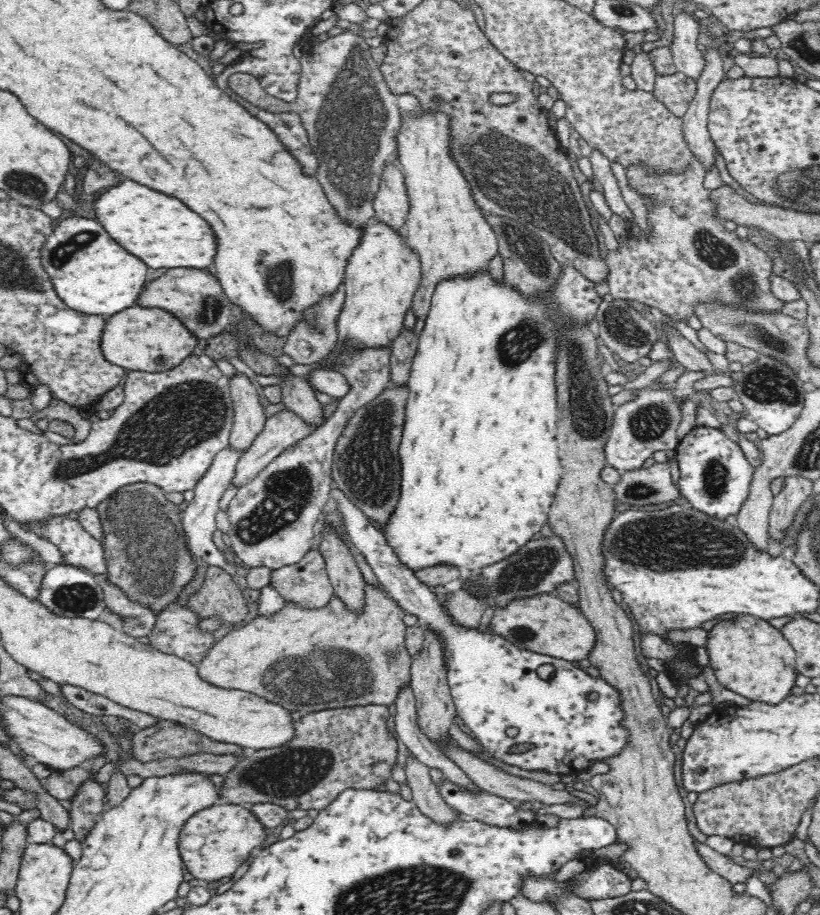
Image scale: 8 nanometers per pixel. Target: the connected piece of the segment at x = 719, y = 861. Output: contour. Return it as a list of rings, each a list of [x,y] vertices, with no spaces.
[[[695,838],[694,845],[696,845],[700,857],[704,859],[708,867],[720,876],[723,876],[726,880],[729,880],[733,885],[736,883],[746,883],[751,875],[758,876],[761,873],[758,869],[751,869],[734,863],[734,860],[729,859],[722,853],[714,851],[706,843],[699,842]]]

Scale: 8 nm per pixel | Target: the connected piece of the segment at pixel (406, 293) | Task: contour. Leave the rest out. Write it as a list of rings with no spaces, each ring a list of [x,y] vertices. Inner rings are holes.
[[[377,220],[366,223],[364,227],[366,227],[366,235],[363,236],[364,240],[362,240],[362,243],[360,243],[359,246],[356,247],[356,250],[351,254],[351,258],[348,261],[348,266],[345,270],[346,276],[343,281],[345,298],[344,304],[340,310],[340,314],[338,314],[336,320],[336,344],[332,346],[332,349],[330,349],[324,357],[321,357],[320,360],[318,360],[318,366],[316,366],[317,369],[312,369],[311,372],[314,372],[314,370],[340,372],[340,370],[342,370],[342,368],[346,366],[346,355],[344,354],[347,354],[347,356],[351,358],[350,354],[352,354],[352,352],[360,352],[366,350],[382,350],[390,352],[391,348],[394,347],[395,340],[399,338],[400,334],[402,334],[405,328],[404,316],[406,316],[406,312],[410,310],[410,306],[412,306],[412,303],[414,302],[415,292],[419,290],[419,286],[421,283],[420,259],[417,258],[416,254],[412,254],[412,251],[408,250],[408,245],[405,244],[405,237],[402,237],[402,235],[398,235],[398,233],[396,233],[394,229],[380,222],[377,222]]]

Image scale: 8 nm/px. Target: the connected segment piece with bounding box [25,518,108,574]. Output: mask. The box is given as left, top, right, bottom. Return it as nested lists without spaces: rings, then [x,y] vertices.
[[[70,518],[54,519],[46,528],[25,529],[44,535],[58,547],[65,565],[80,567],[93,574],[107,572],[103,542],[88,533],[80,522]]]

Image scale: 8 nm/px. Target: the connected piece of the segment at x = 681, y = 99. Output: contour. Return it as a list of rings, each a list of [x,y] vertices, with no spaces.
[[[679,71],[672,76],[657,76],[653,84],[653,95],[680,118],[686,114],[698,87],[692,78]]]

